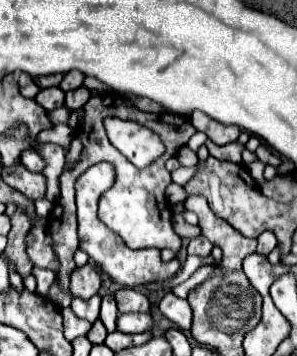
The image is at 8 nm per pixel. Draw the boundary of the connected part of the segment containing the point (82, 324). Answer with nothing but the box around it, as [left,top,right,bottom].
[61,308,91,340]

